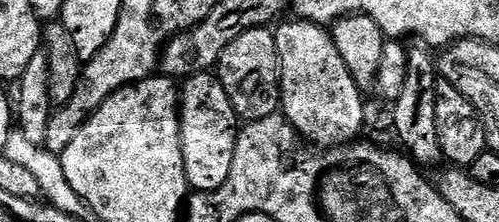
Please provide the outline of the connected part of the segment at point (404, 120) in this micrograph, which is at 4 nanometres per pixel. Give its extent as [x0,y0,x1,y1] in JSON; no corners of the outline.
[392,44,443,167]

